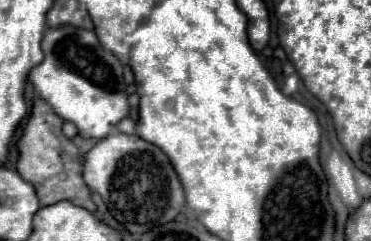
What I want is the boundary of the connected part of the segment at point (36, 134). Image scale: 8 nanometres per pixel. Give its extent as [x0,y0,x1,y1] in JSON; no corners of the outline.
[17,98,95,212]

